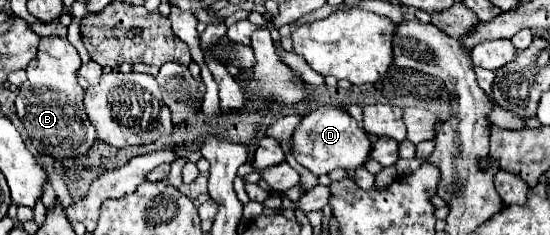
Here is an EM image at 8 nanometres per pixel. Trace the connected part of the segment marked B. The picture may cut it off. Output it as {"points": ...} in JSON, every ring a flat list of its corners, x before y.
{"points":[[44,37,38,57,26,67,28,81,18,89,16,113,30,133,32,145,40,155,52,159,76,159,90,151,96,139,86,131,96,131,84,113,84,89,76,81,82,61,78,51,64,37]]}

